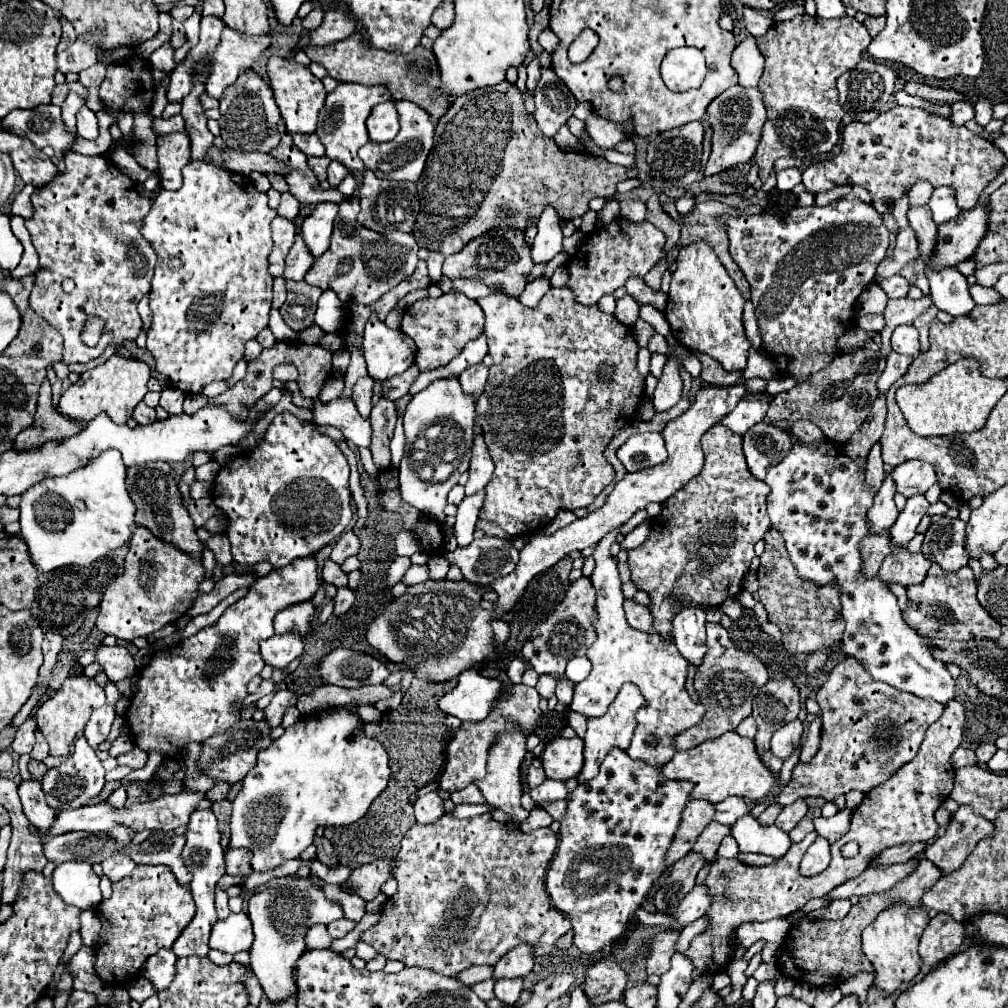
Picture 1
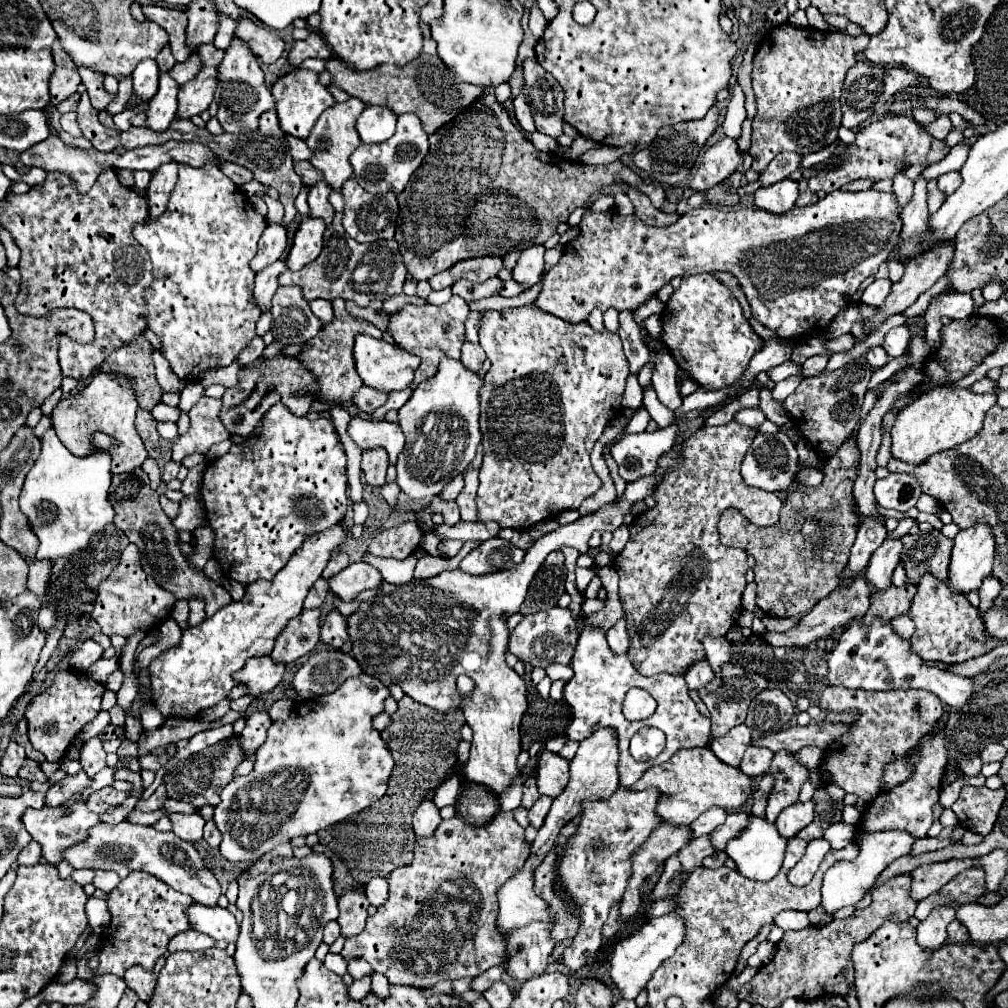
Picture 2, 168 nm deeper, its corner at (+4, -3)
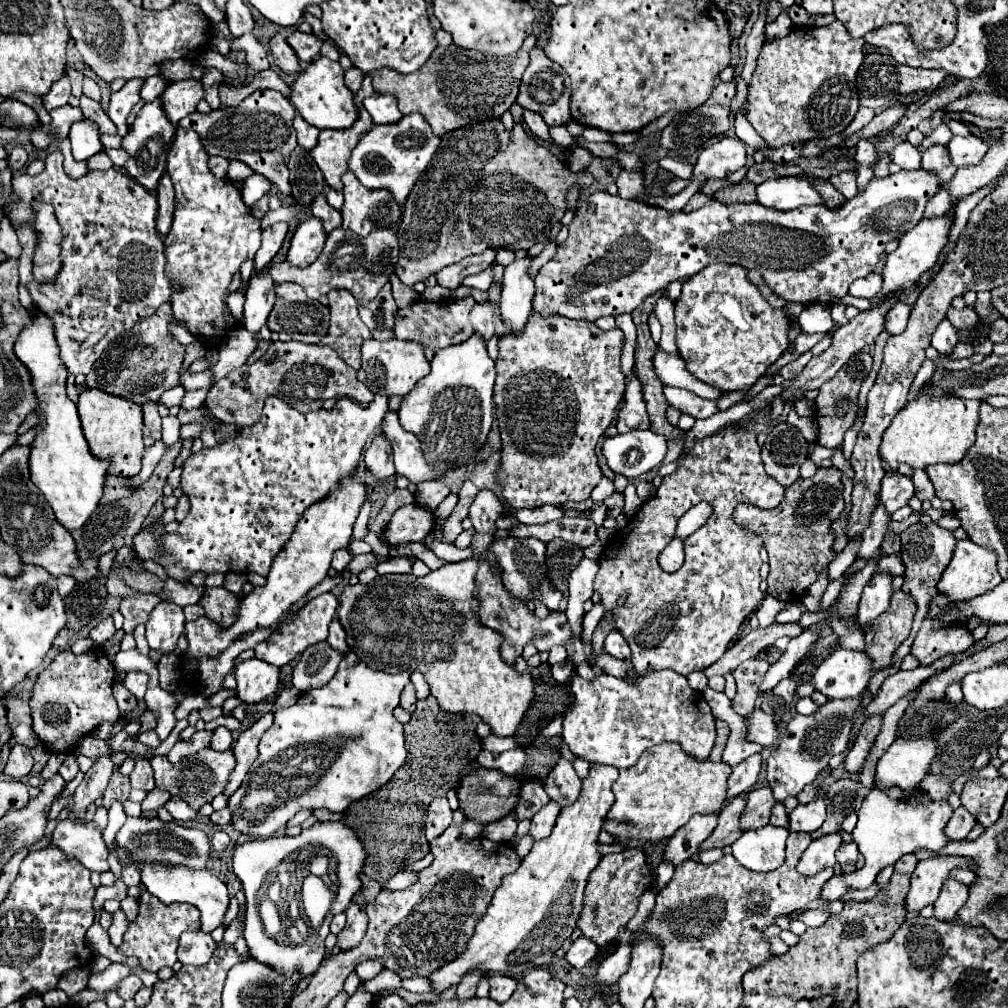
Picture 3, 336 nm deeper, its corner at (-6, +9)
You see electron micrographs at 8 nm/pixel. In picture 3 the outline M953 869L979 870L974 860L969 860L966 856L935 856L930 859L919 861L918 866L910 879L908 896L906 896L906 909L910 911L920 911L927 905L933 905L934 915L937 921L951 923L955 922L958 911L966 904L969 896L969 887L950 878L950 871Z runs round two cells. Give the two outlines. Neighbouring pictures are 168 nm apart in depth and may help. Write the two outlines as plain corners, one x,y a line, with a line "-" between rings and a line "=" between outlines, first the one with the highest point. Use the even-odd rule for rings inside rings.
937,855
919,861
910,879
906,909
909,912
918,912
927,905
933,905
953,869
969,869
975,872
979,870
979,865
966,856
=
947,879
942,885
940,894
933,903
934,915
937,921
955,922
958,911
966,904
969,896
969,887
955,879

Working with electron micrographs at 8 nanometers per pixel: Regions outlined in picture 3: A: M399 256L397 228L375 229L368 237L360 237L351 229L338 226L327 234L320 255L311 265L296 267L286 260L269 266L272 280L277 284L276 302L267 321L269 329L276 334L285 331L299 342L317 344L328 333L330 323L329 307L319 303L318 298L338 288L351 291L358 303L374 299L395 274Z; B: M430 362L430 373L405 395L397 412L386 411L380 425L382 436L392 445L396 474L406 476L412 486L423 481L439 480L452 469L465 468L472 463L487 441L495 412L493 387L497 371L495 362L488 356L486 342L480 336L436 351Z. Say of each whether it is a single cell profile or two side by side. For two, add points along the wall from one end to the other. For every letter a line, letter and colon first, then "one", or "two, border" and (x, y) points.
A: two, border (277, 284), (285, 281), (295, 282), (309, 297), (317, 300)
B: two, border (397, 412), (399, 424), (411, 432), (419, 442), (423, 458), (435, 470), (445, 473)

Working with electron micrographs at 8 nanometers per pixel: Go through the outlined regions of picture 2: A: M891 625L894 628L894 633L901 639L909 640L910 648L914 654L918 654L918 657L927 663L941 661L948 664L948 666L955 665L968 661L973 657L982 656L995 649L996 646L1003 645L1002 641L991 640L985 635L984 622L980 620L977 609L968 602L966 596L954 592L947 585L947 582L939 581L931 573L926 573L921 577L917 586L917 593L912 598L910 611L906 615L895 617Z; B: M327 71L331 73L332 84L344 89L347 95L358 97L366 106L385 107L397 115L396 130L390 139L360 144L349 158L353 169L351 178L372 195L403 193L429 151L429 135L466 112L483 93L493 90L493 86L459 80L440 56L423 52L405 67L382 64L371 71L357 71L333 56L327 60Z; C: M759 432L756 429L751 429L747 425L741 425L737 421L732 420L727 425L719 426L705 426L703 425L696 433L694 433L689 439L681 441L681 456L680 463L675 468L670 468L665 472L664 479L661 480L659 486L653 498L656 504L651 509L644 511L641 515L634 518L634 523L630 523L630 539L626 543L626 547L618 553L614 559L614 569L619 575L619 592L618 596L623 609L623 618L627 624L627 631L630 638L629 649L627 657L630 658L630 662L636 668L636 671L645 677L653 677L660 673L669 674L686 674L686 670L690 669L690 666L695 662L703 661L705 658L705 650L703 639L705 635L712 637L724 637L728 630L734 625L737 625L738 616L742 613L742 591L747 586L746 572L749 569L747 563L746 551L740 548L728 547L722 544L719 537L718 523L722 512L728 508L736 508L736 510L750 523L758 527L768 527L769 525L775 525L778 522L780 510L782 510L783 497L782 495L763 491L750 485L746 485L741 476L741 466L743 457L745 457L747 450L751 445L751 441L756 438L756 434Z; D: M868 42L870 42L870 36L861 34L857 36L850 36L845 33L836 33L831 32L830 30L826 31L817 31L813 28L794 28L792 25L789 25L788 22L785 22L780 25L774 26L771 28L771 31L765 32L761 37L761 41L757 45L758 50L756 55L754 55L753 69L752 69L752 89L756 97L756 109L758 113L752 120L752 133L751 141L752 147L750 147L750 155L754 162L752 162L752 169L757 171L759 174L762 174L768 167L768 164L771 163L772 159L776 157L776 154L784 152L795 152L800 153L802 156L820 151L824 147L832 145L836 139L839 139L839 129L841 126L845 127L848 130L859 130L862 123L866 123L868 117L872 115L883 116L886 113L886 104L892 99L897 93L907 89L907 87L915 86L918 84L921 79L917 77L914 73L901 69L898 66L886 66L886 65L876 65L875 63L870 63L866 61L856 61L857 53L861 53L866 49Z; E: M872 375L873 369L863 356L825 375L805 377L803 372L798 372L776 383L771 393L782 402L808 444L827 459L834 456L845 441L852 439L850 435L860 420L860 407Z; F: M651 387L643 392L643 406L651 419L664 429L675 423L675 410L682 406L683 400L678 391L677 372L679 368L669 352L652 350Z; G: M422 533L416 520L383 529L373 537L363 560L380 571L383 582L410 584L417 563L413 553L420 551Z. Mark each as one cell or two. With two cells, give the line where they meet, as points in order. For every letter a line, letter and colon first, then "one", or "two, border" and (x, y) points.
A: two, border (907, 613), (914, 626), (913, 633), (909, 639)
B: two, border (397, 116), (403, 112), (413, 112), (428, 135)
C: one
D: two, border (857, 62), (845, 74), (841, 87), (838, 99), (842, 114), (840, 119), (841, 125)
E: two, border (805, 377), (793, 390), (783, 402)
F: two, border (651, 385), (657, 400), (674, 412)
G: two, border (367, 552), (380, 557), (399, 559), (412, 554)

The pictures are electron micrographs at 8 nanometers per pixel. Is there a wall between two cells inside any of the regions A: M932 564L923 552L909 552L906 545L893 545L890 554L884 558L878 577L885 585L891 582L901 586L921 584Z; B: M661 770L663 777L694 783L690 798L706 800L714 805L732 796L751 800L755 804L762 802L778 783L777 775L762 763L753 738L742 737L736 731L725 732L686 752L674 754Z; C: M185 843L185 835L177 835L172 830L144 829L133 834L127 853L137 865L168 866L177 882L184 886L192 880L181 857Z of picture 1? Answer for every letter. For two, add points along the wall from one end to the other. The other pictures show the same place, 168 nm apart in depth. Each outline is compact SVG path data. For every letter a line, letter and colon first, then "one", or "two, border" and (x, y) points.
A: one
B: one
C: one

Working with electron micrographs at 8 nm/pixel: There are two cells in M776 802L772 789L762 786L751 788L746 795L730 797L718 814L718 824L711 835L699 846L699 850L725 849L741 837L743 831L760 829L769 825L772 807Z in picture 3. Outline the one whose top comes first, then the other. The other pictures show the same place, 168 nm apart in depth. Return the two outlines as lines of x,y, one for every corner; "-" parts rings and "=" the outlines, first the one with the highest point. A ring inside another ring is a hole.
769,786
751,788
745,795
745,809
739,819
740,830
760,829
769,825
774,803
777,802
=
745,795
730,797
727,805
718,814
718,824
711,835
699,846
699,850
725,849
741,837
739,819
745,809

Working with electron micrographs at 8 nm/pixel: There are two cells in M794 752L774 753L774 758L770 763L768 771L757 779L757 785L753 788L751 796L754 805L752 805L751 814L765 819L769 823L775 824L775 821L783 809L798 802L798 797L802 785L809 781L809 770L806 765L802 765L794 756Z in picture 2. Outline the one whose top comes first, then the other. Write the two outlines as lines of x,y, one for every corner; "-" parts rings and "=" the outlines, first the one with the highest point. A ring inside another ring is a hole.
775,752
767,771
774,779
765,807
765,820
769,823
775,824
783,809
798,802
802,785
809,781
808,767
802,765
794,754
=
766,772
756,781
757,785
753,788
753,792
751,793
754,802
754,805
751,806
751,814
754,814
754,816
760,817
761,819
765,819
765,807
768,802
768,796
772,785
774,784
774,779
770,773

